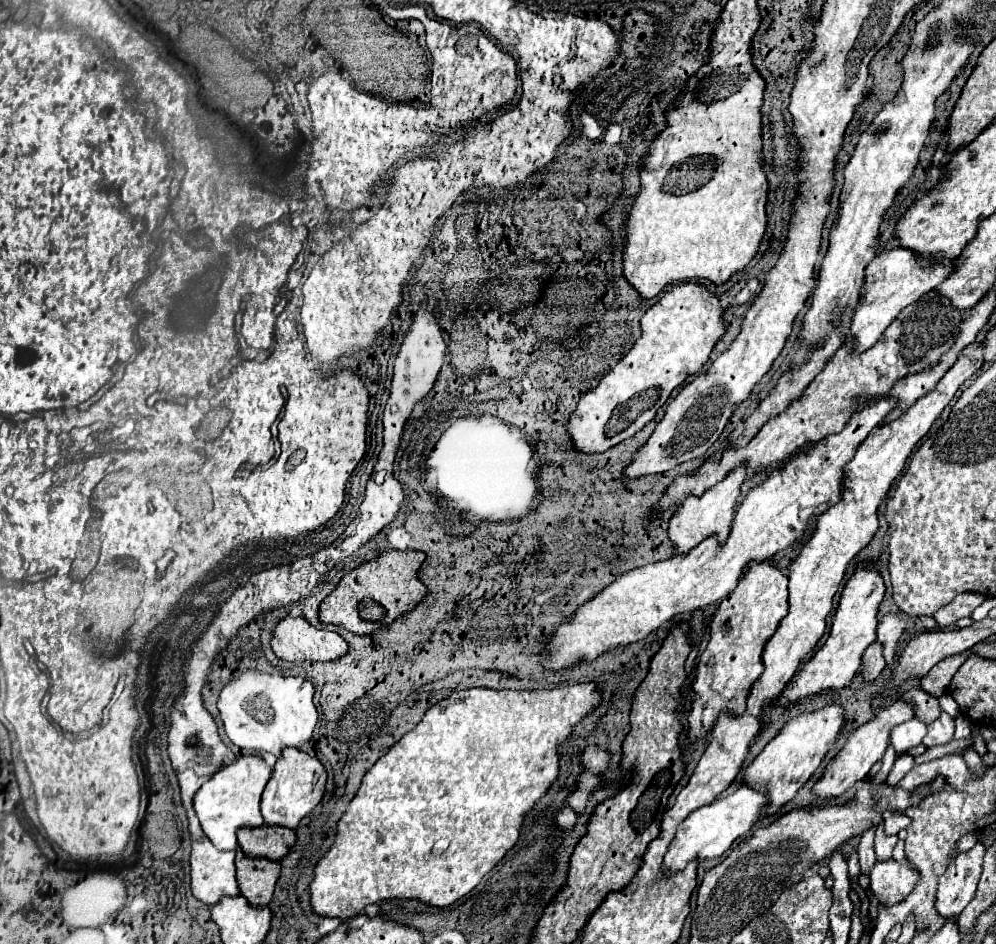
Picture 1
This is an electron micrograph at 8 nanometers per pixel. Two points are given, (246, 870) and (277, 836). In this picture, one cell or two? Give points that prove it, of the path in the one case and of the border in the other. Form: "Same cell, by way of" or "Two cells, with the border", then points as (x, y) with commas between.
Two cells, with the border (237, 847), (240, 848), (240, 850), (243, 851), (245, 855), (247, 855), (247, 857), (265, 858), (270, 859), (271, 861), (280, 862)

